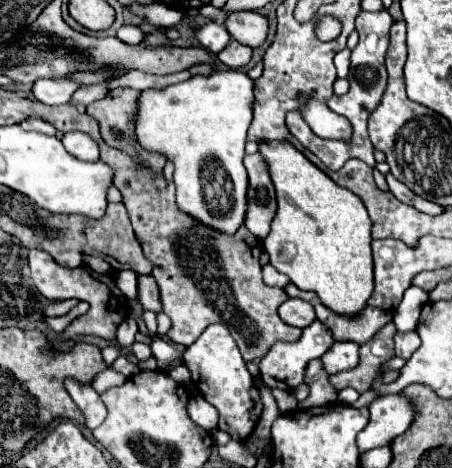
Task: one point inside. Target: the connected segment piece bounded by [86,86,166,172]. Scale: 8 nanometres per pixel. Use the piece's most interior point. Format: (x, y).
(115, 112)

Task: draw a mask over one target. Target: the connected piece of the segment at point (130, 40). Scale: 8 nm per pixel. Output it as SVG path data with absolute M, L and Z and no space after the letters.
M122 24L120 30L116 32L116 38L122 40L124 44L134 44L136 46L136 44L144 42L146 32L140 26L136 26L136 24Z

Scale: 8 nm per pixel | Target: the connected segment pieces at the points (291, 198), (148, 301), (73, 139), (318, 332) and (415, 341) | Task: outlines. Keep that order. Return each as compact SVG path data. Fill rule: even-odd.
M260 142L260 154L266 156L272 182L276 186L278 212L272 220L272 230L264 240L264 250L270 254L270 264L286 274L300 290L316 292L320 302L340 316L354 318L366 308L374 290L372 274L372 250L370 250L370 218L362 200L332 182L320 168L316 168L302 152L288 142Z
M138 276L138 300L144 306L144 310L152 310L152 312L162 310L158 284L152 276Z
M68 132L62 136L66 150L78 160L98 160L98 144L84 132Z
M314 320L314 324L310 324L308 328L302 330L302 338L298 342L294 342L294 344L278 342L278 344L274 344L274 348L270 348L270 352L260 360L260 378L262 378L262 382L270 388L294 390L296 386L300 386L304 382L304 372L306 372L308 362L312 358L320 358L332 344L334 344L332 332L322 322Z
M412 330L412 332L396 332L394 346L396 346L396 356L408 360L412 356L412 352L420 346L420 336L418 336L416 330Z

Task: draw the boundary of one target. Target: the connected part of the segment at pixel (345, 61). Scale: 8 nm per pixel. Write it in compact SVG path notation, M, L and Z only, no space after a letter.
M344 48L342 52L338 52L334 58L334 64L338 68L338 78L346 78L348 70L350 70L350 50Z

